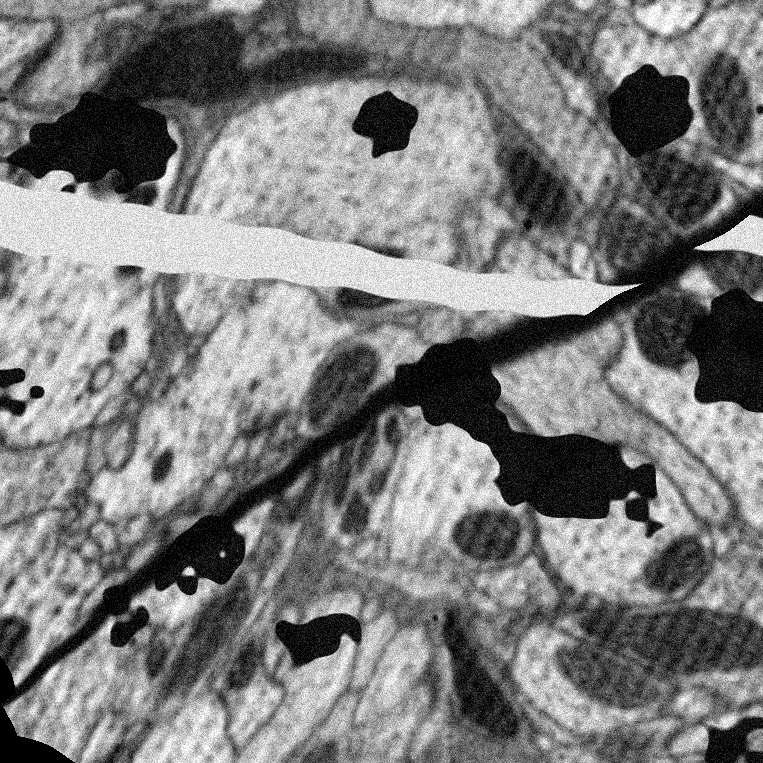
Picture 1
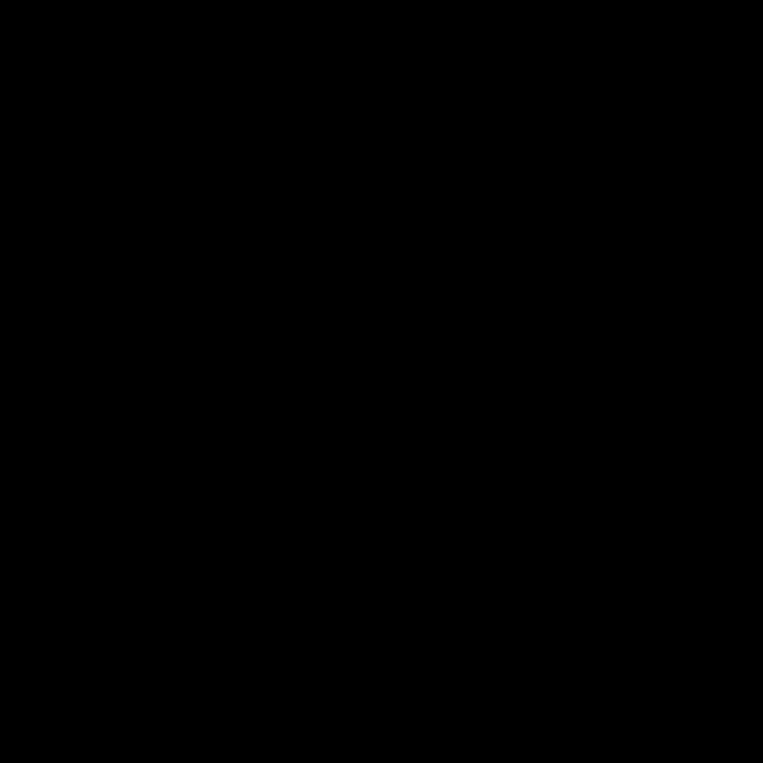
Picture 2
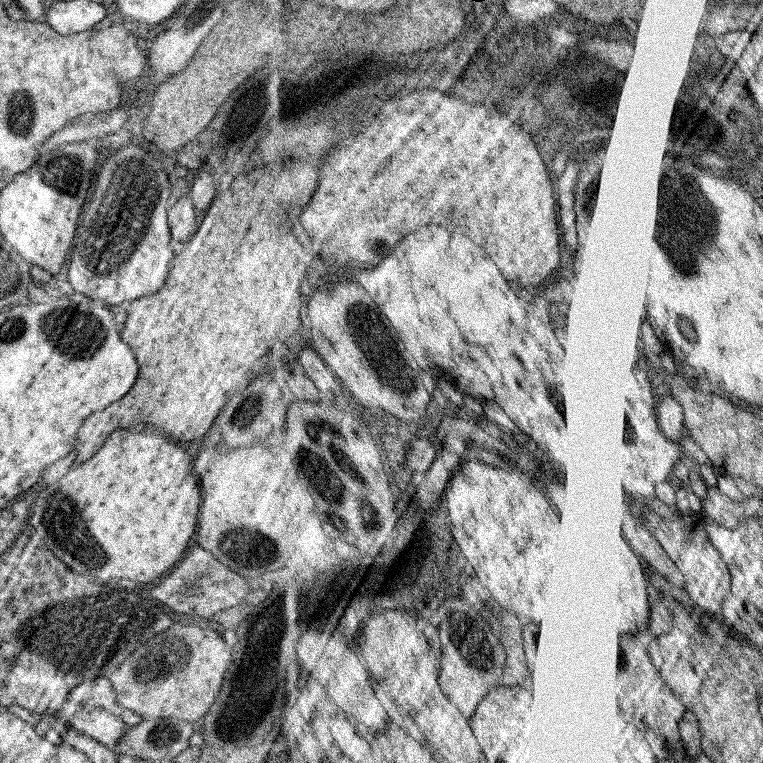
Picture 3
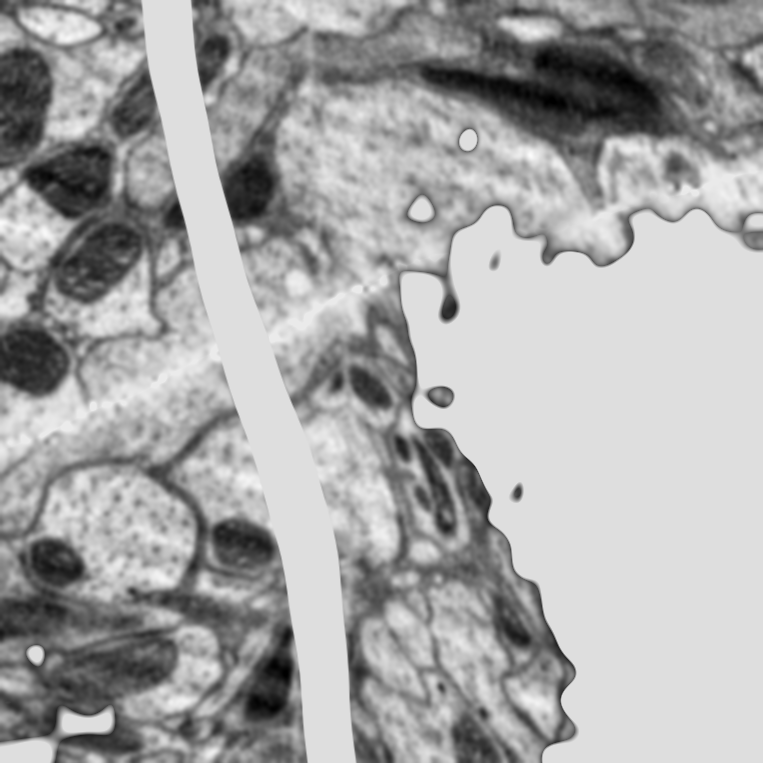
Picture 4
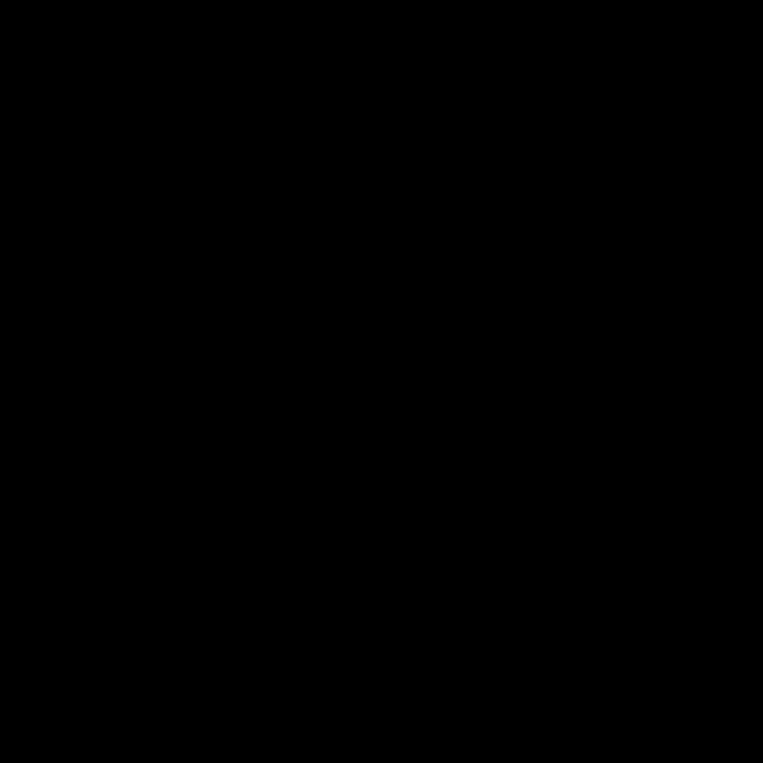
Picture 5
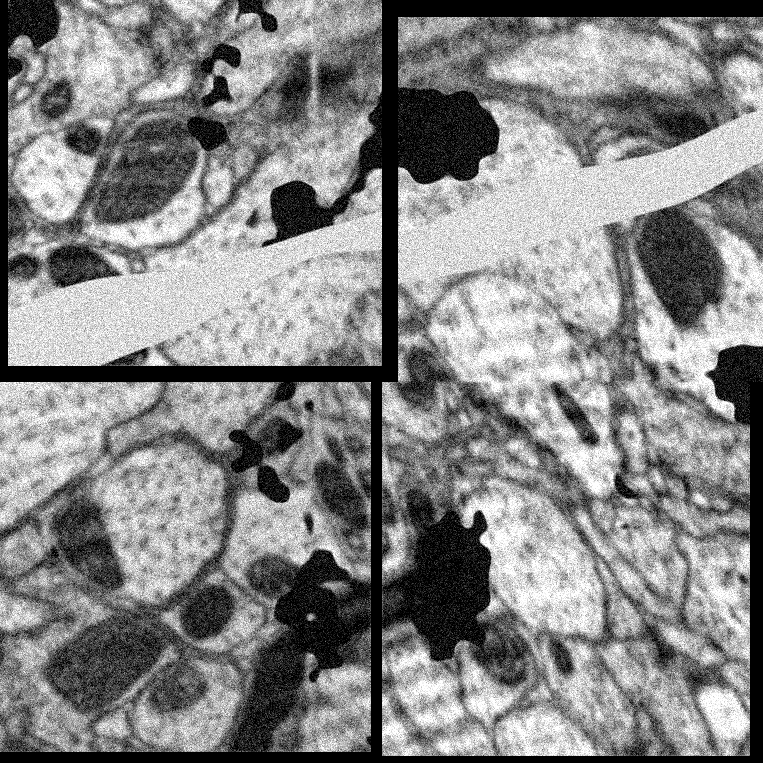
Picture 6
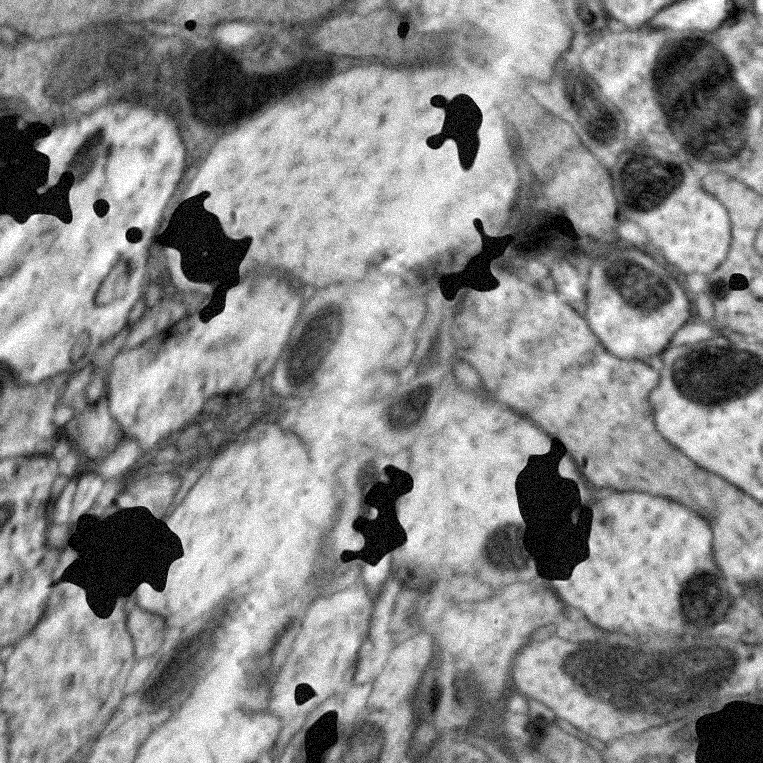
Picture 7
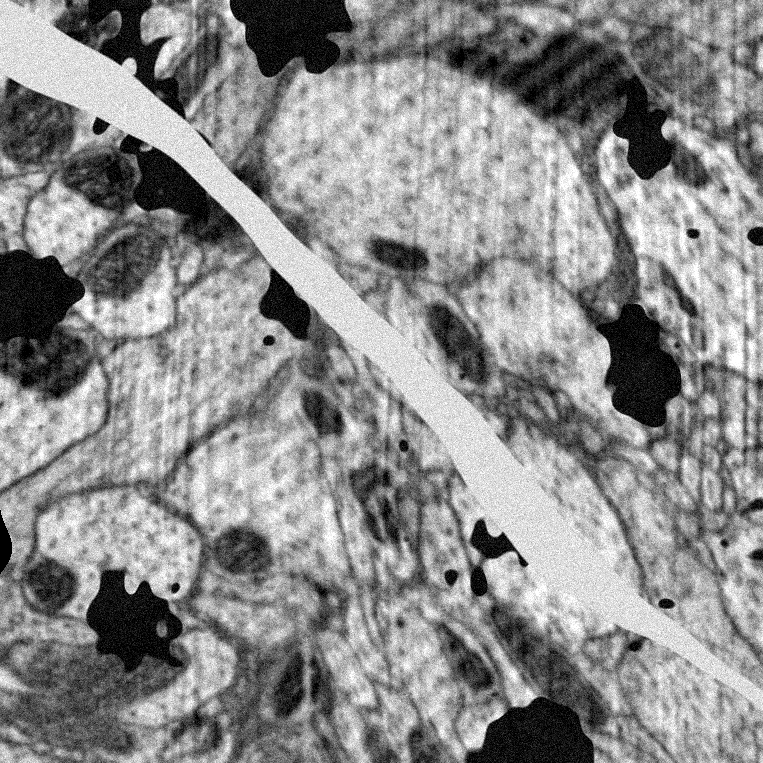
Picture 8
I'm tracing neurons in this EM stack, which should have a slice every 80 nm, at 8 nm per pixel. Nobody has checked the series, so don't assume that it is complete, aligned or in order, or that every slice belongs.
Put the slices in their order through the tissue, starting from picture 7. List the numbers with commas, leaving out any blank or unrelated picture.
7, 8, 4, 1, 3, 6

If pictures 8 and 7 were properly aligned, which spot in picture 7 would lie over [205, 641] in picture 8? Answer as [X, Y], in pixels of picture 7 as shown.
[548, 649]

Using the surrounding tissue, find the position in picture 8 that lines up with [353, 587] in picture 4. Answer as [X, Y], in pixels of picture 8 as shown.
[309, 604]

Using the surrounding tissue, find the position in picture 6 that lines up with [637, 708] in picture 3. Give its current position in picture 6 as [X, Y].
[590, 716]

